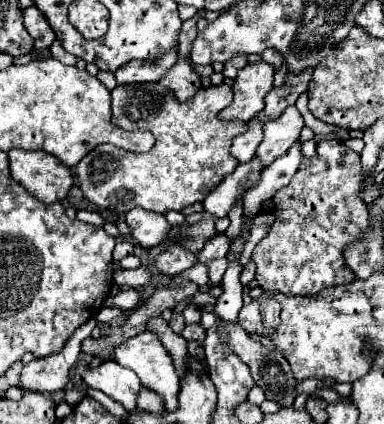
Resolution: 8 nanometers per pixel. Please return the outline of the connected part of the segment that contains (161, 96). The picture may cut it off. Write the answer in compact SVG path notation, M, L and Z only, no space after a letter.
M159 83L149 85L119 85L111 91L111 119L115 125L123 125L123 129L149 129L155 135L155 145L149 153L135 155L125 149L117 149L113 145L97 145L91 153L87 153L75 165L75 185L83 191L83 197L103 209L127 213L133 207L143 207L151 213L165 215L167 211L181 211L197 201L203 201L229 173L239 165L231 155L231 139L247 129L245 123L225 123L217 119L217 113L231 105L233 91L227 85L211 85L207 89L199 89L191 99L177 101L173 93L165 91Z

